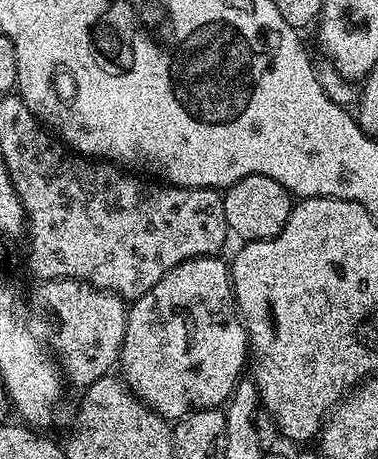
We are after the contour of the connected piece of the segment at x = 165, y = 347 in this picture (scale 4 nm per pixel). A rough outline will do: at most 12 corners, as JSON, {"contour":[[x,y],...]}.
{"contour":[[230,268],[168,272],[129,307],[120,374],[167,420],[248,362]]}

